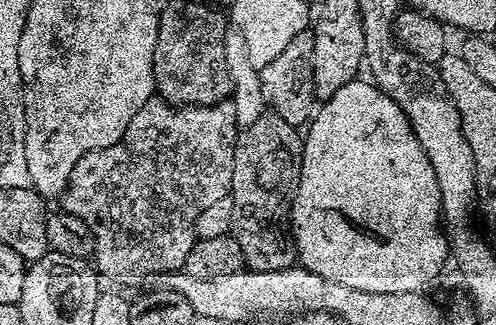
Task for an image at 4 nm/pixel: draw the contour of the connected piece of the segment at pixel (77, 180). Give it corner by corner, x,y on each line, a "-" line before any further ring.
151,99
137,111
135,119
127,127
127,131
111,147
102,149
93,149
75,163
75,171
71,171
71,179
67,183
64,193
59,198
60,208
64,212
75,215
91,227
91,235
95,239
95,269
102,278
110,277
113,281
129,281
132,277
153,277
163,273
176,273
184,270
185,260
191,251
194,241
198,240
195,231
195,219
199,219
202,213
210,203
215,203
219,199
230,196
229,188
231,187
231,167
235,159
235,143
239,126
235,119
235,107
232,100
226,99
220,101
218,105
187,105
177,107
170,105
168,101
160,99

